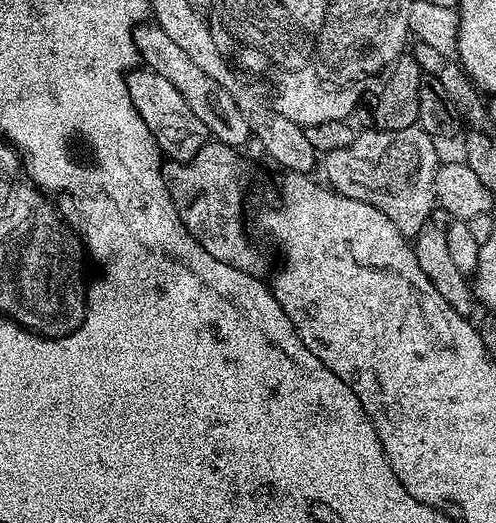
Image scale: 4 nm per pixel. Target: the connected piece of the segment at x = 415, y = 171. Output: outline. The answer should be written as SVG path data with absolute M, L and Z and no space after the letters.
M416 124L406 129L369 129L364 132L359 131L349 148L336 148L325 154L320 162L320 170L326 173L325 181L339 194L364 200L380 208L380 212L384 212L384 216L388 216L388 220L392 220L392 224L396 224L396 228L400 228L402 234L412 236L420 232L420 224L426 222L436 206L435 182L440 159L438 160L438 150L434 147L435 139Z

